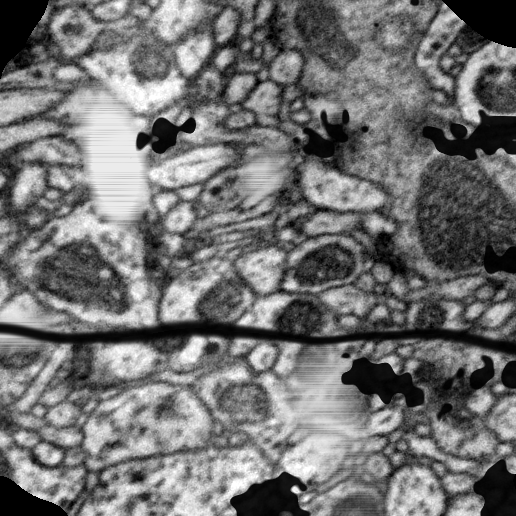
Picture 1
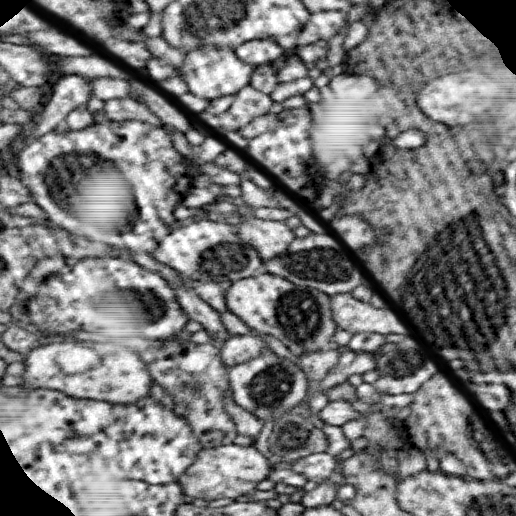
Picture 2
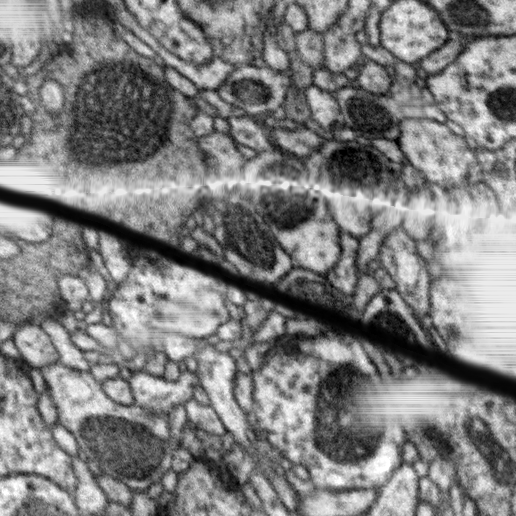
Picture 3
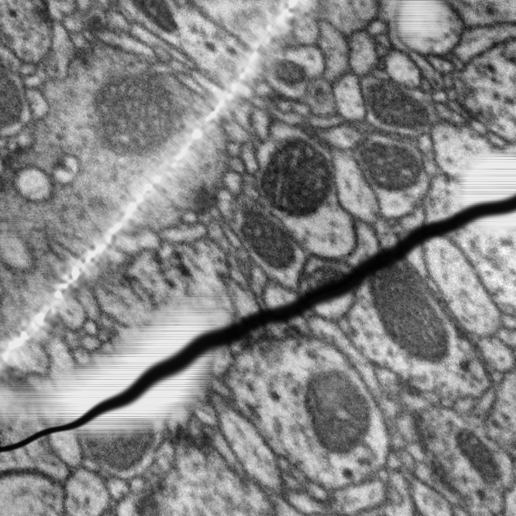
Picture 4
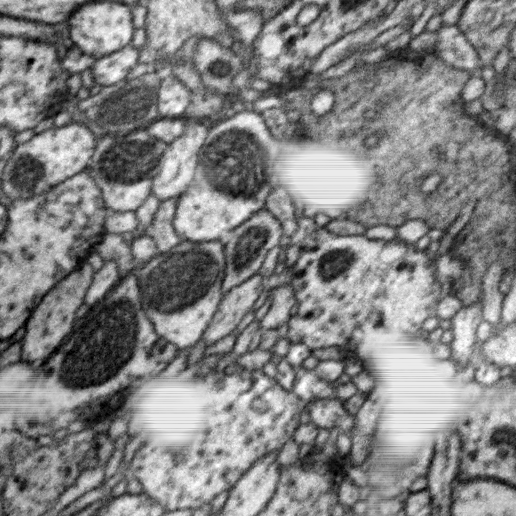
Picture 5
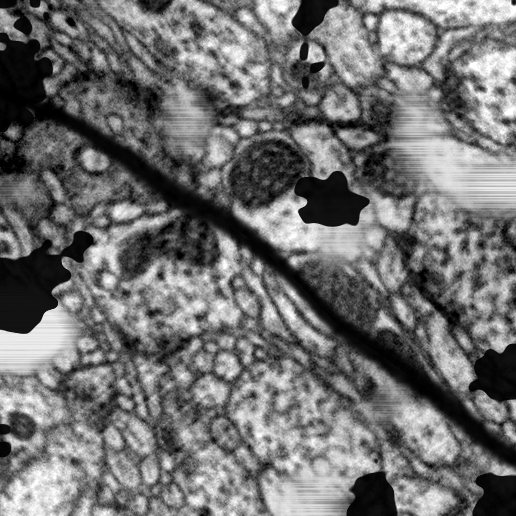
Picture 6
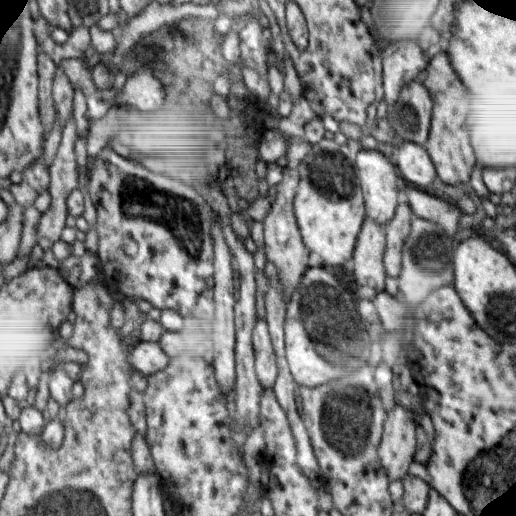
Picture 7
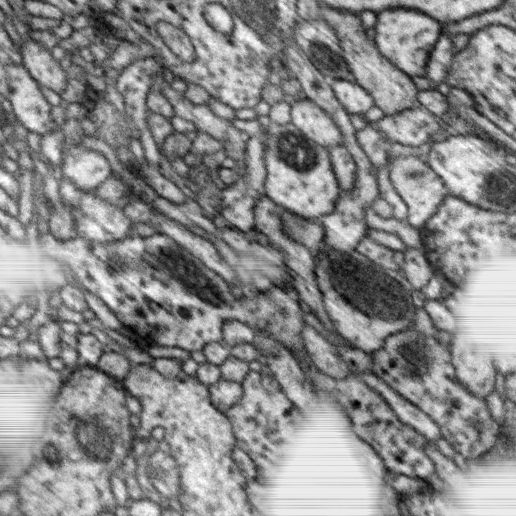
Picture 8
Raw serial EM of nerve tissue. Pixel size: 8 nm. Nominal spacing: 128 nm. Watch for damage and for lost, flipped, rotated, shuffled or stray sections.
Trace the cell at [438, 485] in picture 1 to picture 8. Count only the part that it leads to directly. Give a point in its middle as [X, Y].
[406, 37]

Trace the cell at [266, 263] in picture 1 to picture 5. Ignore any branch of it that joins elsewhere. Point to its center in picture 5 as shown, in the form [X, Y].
[235, 304]

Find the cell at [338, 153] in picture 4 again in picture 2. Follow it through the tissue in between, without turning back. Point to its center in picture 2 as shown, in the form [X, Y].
[234, 350]

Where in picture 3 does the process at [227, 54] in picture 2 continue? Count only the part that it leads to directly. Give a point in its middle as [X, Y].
[158, 396]

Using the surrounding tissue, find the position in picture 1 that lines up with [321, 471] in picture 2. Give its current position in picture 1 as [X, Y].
[391, 430]

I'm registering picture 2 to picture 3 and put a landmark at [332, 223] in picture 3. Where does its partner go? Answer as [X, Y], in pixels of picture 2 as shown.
[258, 331]

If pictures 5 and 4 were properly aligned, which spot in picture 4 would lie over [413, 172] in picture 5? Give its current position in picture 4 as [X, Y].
[101, 190]

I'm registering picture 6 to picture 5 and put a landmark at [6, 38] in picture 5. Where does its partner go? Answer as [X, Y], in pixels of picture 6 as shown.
[504, 45]

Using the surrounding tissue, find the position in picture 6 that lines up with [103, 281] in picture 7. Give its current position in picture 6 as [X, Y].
[141, 346]

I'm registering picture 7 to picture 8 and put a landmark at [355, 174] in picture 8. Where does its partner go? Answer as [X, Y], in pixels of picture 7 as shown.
[384, 233]

